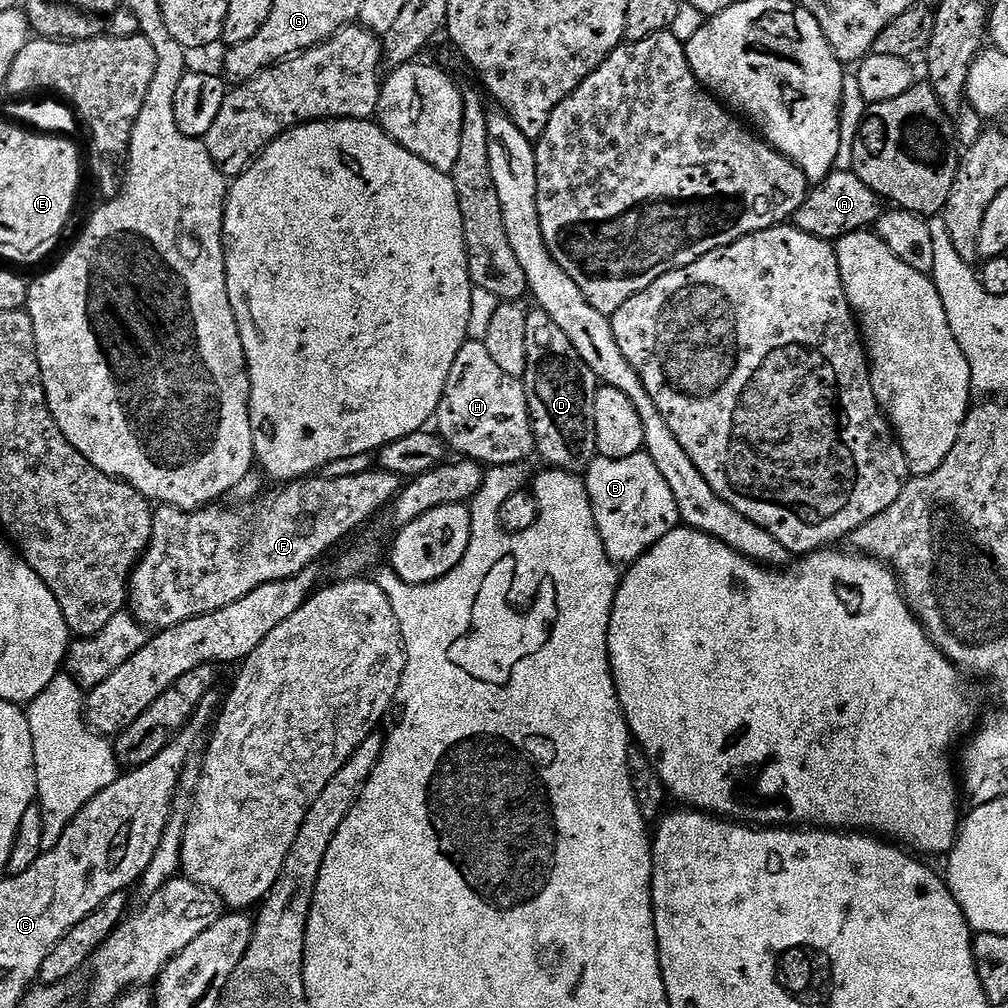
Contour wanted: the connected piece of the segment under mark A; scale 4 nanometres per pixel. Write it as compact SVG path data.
M833 170L809 191L802 206L798 206L794 227L819 240L835 242L851 232L871 229L881 219L880 204L881 197L870 190L870 186L866 186L866 182L862 182L855 172Z

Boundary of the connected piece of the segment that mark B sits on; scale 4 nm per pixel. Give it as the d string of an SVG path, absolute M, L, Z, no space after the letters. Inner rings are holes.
M643 450L630 458L617 460L597 455L586 469L586 483L596 529L600 531L602 542L612 546L608 548L608 557L617 566L635 564L648 549L681 523L678 502L674 502L666 478L662 478L658 466L654 466ZM612 544L625 544L625 548L614 548Z

